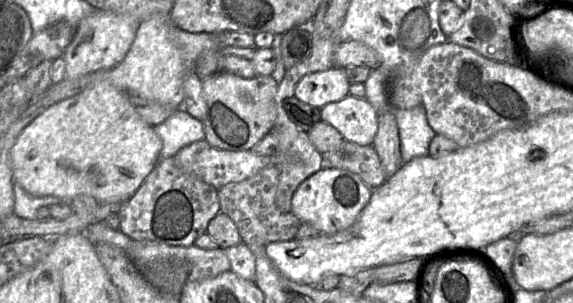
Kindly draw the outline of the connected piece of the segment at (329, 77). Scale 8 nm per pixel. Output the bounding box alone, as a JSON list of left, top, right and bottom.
[294,65,350,108]

